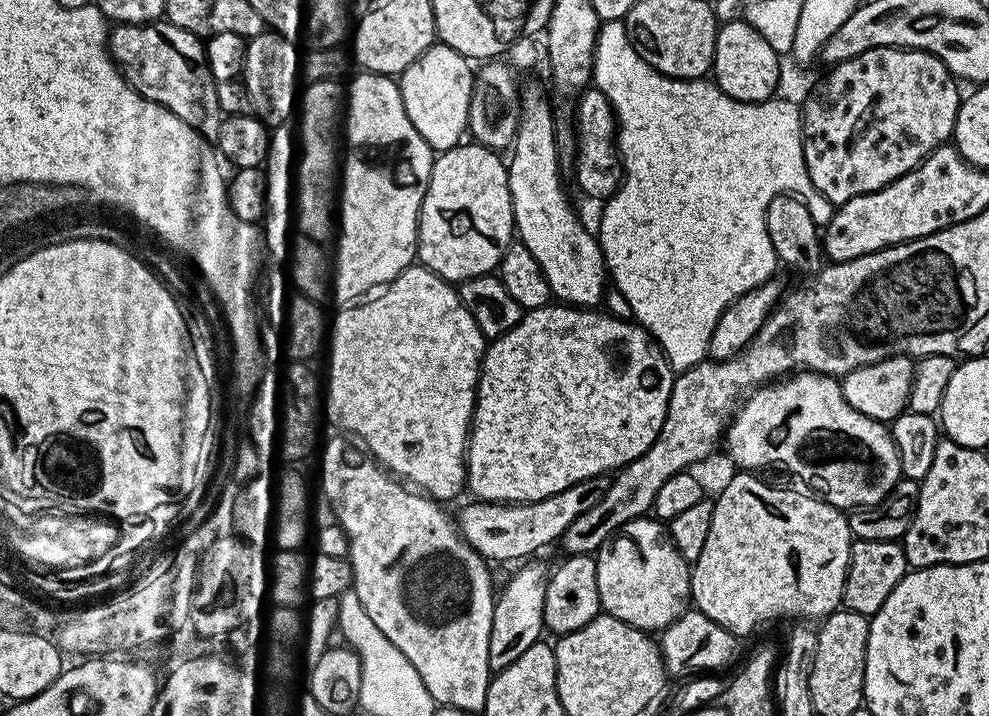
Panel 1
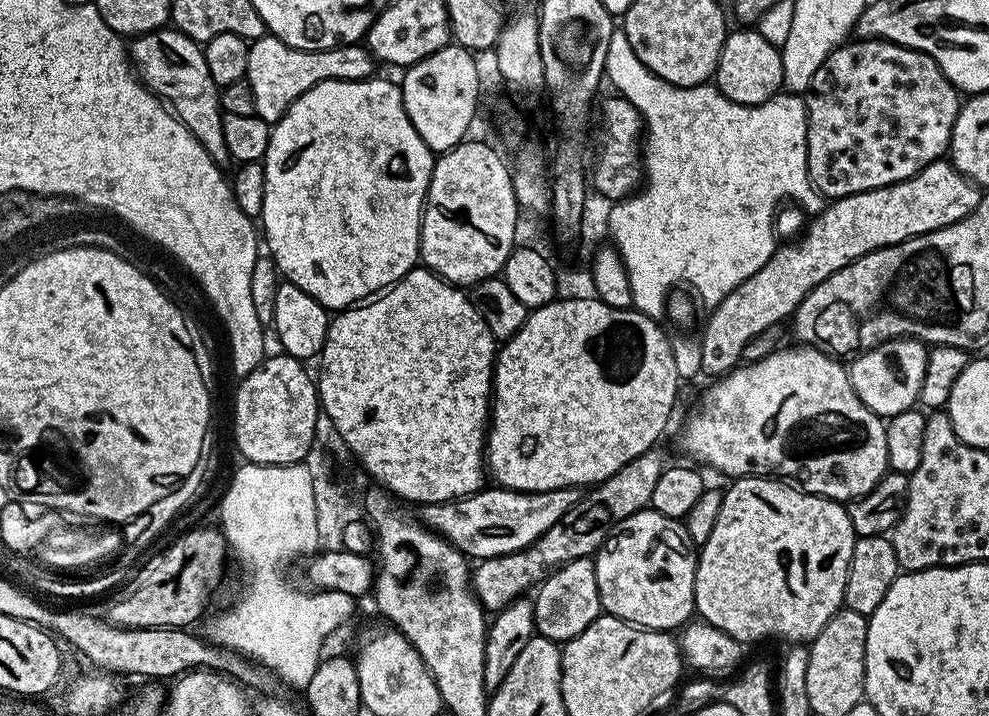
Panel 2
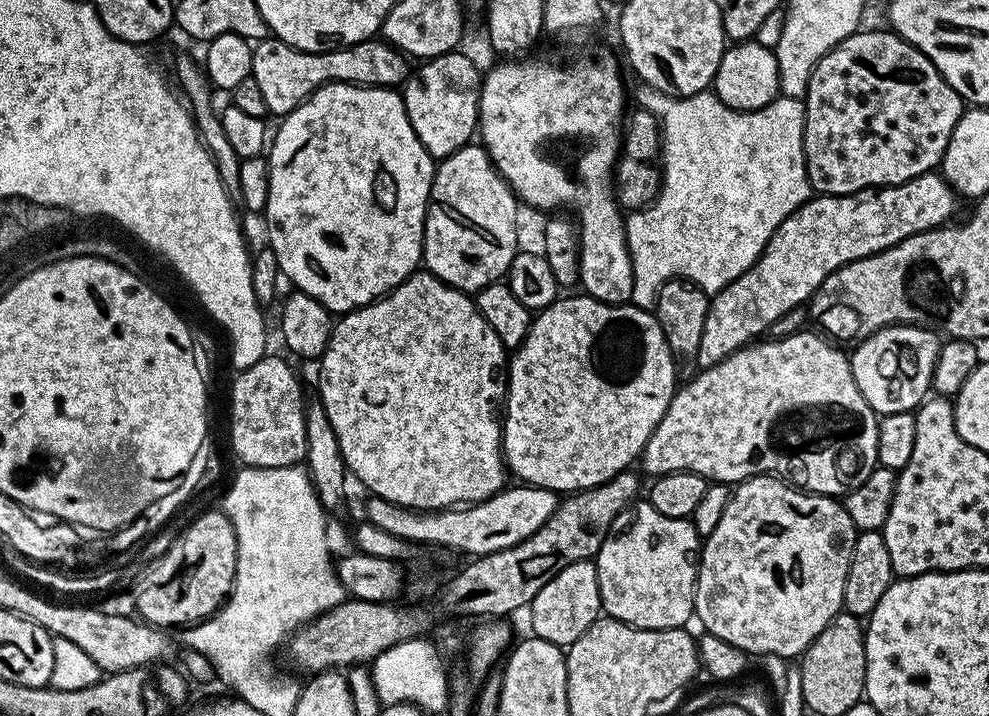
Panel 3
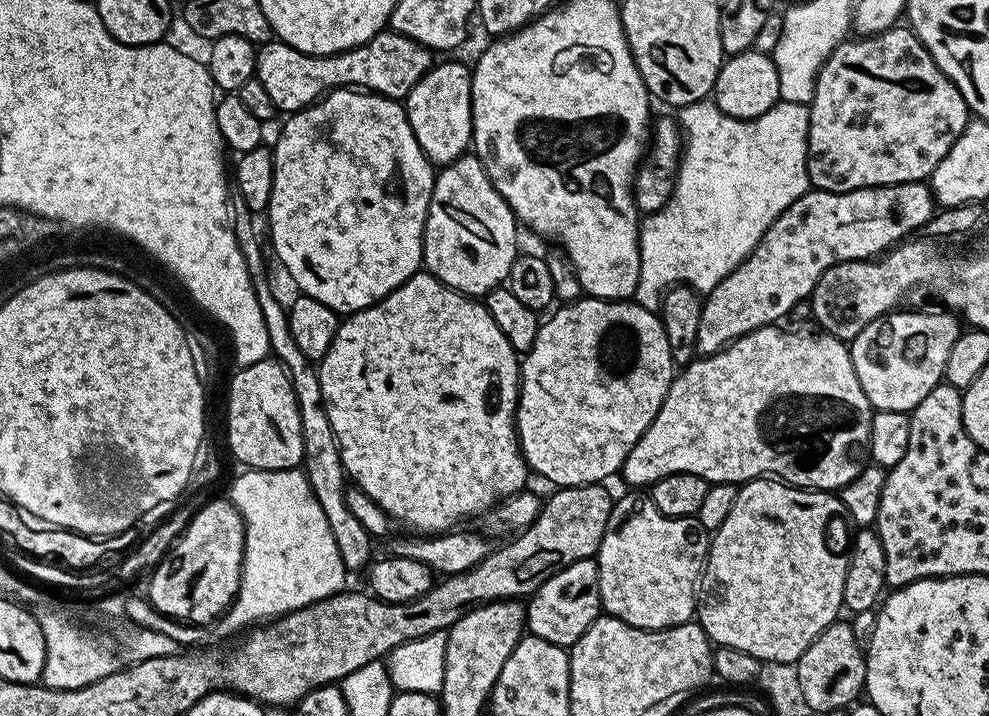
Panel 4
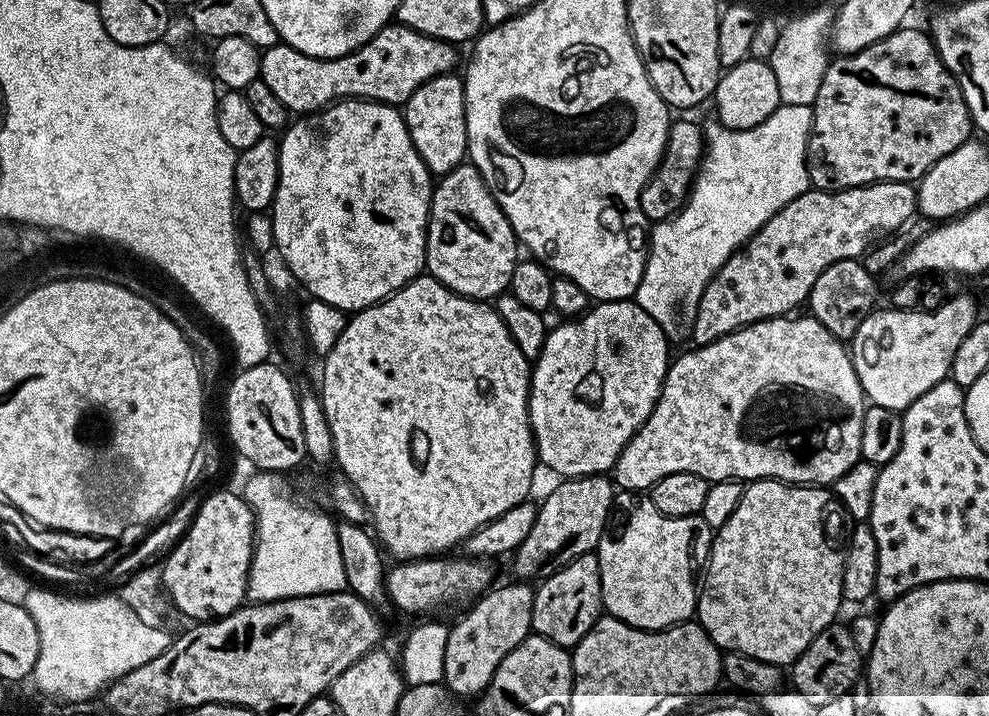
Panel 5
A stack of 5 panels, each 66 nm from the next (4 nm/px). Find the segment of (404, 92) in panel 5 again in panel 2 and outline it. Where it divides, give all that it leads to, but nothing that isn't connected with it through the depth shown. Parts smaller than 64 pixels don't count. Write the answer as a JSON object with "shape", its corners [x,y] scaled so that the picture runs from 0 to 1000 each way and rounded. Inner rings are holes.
{"shape":[[[268,47],[251,64],[251,103],[253,126],[257,126],[259,161],[272,176],[279,173],[289,154],[309,126],[331,112],[370,112],[377,105],[378,80],[367,60],[346,61],[334,70],[301,70],[280,50]]]}

